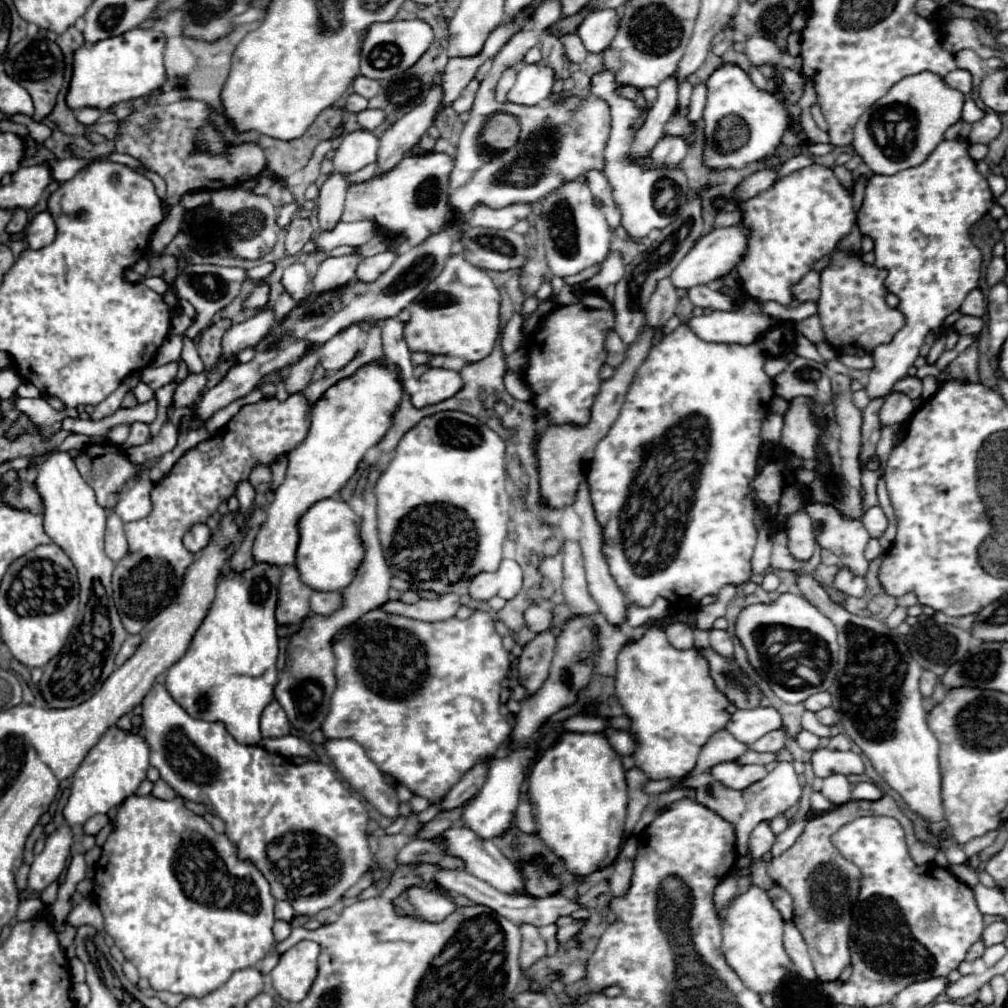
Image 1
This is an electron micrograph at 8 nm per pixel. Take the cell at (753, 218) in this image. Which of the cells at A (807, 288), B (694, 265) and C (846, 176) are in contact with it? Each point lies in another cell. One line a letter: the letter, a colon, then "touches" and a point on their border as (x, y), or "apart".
A: touches (796, 283)
B: touches (746, 245)
C: touches (841, 181)

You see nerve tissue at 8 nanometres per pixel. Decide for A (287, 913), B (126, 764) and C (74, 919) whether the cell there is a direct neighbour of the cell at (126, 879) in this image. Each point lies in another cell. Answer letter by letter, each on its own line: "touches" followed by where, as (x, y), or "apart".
A: touches (274, 909)
B: touches (123, 800)
C: touches (101, 913)

